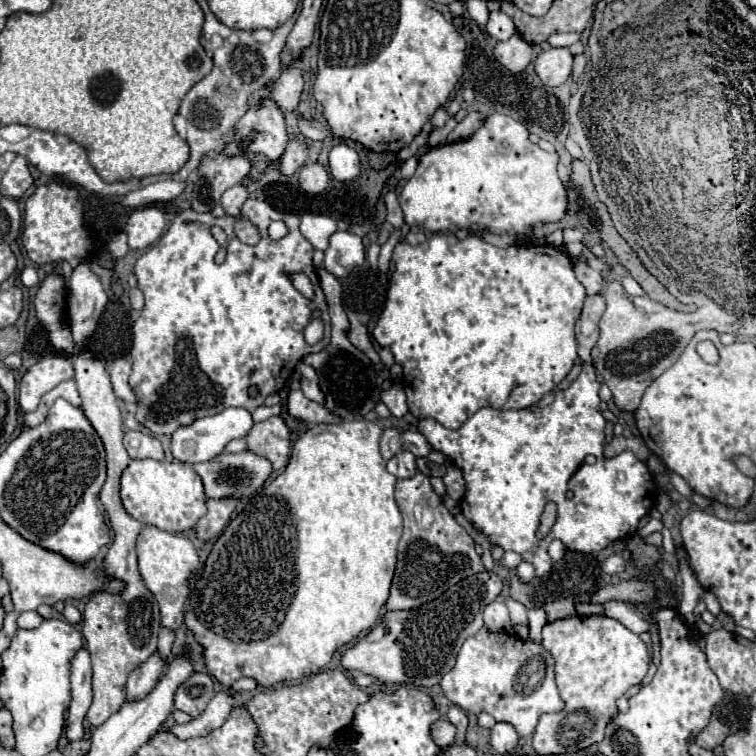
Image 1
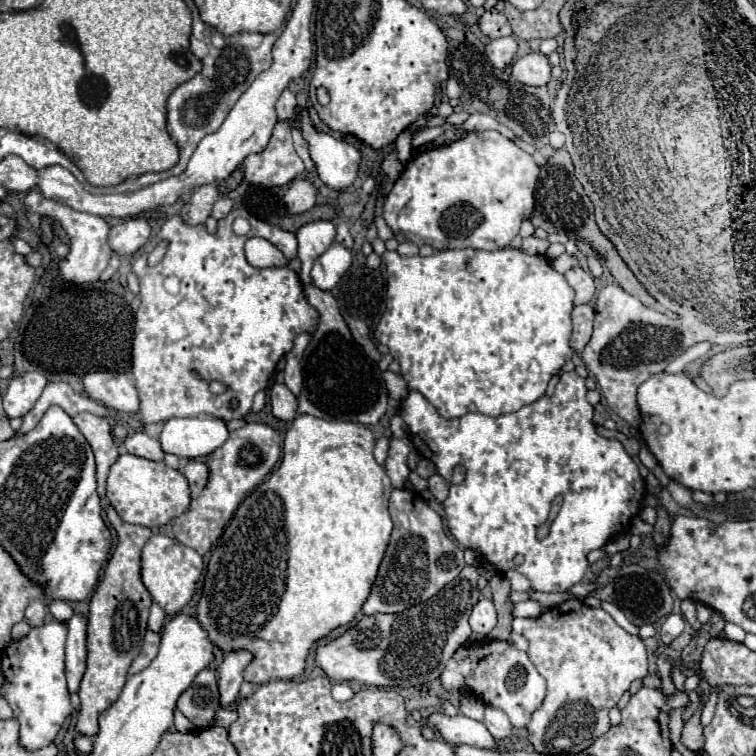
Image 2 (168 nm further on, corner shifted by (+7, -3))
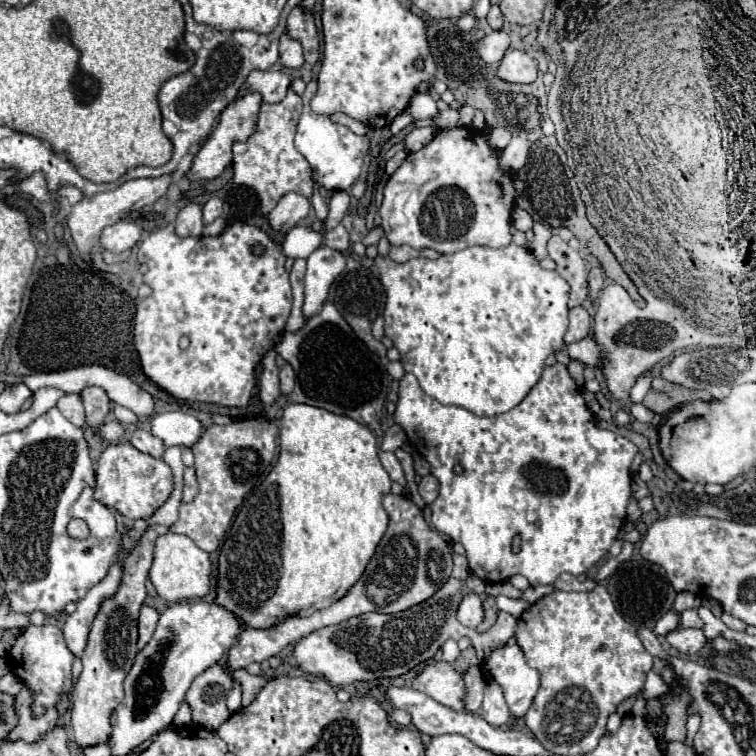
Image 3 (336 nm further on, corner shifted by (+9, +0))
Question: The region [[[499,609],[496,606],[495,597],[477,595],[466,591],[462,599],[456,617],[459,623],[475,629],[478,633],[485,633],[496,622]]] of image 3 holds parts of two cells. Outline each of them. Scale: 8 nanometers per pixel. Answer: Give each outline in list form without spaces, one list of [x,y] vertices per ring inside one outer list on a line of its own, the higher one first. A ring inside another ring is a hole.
[[[466,591],[456,612],[459,623],[471,629],[475,629],[479,623],[482,623],[484,620],[483,598],[482,595]]]
[[[484,596],[483,598],[484,607],[484,620],[475,627],[475,631],[482,634],[485,633],[487,629],[490,629],[492,625],[496,622],[497,614],[499,614],[499,609],[496,606],[495,597]]]

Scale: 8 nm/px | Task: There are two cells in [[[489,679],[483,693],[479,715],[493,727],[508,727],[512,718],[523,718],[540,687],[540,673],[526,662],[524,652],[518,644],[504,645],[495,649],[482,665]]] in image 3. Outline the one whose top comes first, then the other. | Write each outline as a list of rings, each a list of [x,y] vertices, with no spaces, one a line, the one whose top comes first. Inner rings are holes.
[[[499,647],[482,666],[489,679],[501,685],[512,718],[523,718],[540,687],[540,673],[528,665],[521,647]]]
[[[488,679],[479,715],[493,727],[508,727],[512,722],[511,711],[506,704],[502,687],[497,681]]]

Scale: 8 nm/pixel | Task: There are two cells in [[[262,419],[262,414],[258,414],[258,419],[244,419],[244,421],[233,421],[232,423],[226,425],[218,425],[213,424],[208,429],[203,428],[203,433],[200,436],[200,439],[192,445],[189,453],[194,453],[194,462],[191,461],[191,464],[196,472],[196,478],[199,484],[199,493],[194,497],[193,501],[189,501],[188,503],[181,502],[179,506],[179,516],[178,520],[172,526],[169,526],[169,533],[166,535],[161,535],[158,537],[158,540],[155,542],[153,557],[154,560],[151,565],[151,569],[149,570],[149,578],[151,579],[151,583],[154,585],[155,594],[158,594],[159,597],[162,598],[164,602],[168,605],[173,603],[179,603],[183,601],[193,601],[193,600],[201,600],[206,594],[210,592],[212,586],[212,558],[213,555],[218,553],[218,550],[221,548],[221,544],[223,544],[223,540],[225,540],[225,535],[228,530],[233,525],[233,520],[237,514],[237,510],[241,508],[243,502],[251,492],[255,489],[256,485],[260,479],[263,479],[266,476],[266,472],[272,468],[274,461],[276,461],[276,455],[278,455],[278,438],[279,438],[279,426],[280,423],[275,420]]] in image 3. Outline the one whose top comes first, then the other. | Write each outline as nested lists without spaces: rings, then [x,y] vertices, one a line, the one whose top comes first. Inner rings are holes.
[[[258,414],[258,419],[231,420],[230,424],[203,428],[200,439],[189,450],[194,453],[191,464],[196,472],[199,493],[193,501],[181,502],[178,520],[169,526],[169,532],[187,535],[208,554],[218,553],[237,510],[276,461],[280,423],[268,419]]]
[[[166,533],[155,542],[154,560],[149,570],[149,578],[158,594],[168,605],[183,601],[201,600],[212,586],[213,555],[200,549],[187,535]]]

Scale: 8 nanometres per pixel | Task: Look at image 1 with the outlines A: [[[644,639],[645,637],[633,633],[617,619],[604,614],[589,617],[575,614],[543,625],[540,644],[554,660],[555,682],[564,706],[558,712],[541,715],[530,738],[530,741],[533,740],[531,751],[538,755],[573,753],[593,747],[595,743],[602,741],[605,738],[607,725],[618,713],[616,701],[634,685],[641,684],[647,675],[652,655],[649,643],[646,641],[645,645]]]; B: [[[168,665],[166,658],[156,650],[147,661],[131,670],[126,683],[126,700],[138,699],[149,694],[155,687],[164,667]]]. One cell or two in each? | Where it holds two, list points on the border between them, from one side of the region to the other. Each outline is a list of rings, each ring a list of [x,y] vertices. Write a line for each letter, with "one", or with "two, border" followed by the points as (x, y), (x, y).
A: one
B: one

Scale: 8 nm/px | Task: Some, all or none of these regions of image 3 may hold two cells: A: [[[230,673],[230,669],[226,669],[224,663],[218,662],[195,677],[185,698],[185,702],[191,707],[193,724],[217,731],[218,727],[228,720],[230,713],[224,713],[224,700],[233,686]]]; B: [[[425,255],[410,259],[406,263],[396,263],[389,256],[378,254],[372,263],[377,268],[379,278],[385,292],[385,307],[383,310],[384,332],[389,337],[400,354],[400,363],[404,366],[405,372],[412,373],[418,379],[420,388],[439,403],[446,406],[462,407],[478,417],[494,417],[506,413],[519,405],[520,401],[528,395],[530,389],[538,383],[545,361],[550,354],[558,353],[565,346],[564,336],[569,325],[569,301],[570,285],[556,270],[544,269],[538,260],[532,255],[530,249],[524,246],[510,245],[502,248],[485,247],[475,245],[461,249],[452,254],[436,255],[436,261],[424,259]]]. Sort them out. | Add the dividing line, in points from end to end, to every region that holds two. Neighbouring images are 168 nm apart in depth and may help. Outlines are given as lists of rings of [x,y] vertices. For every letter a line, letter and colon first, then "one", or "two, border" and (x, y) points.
A: one
B: one

